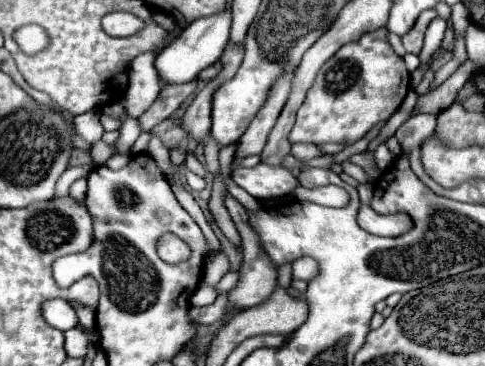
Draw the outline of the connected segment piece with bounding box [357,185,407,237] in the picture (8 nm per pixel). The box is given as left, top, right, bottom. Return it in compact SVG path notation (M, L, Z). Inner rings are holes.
M359 185L359 199L361 199L361 209L357 215L359 227L373 233L373 235L383 235L383 237L397 237L405 233L405 221L395 217L395 215L379 215L371 209L371 197L373 189L371 185Z

